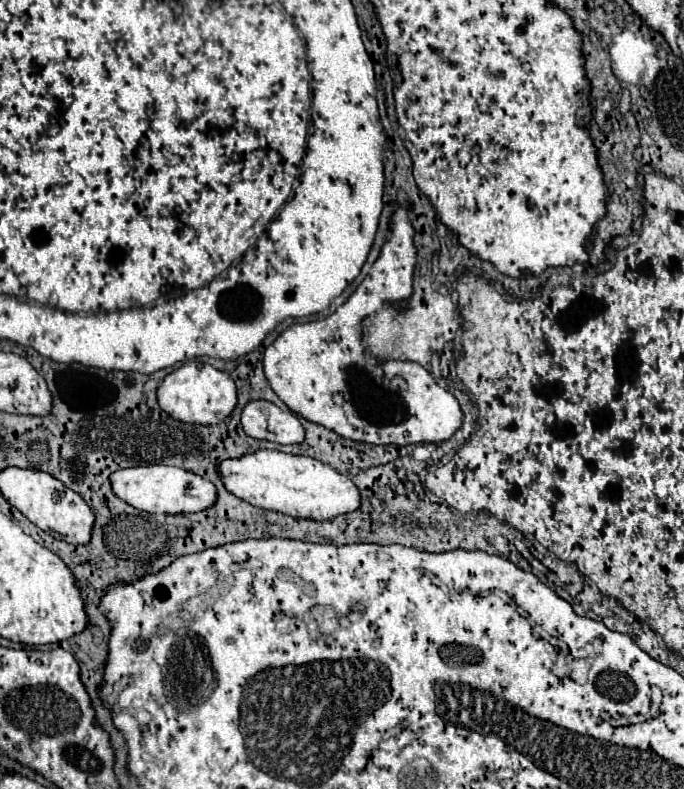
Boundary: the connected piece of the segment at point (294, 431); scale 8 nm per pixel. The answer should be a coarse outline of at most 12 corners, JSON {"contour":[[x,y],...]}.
{"contour":[[264,399],[246,403],[250,437],[282,445],[304,441],[298,417]]}

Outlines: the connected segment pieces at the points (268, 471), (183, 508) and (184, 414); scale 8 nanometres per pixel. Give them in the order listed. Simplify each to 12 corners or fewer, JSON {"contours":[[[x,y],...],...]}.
{"contours":[[[260,449],[216,469],[260,509],[326,521],[360,507],[346,475]],[[128,467],[112,491],[148,513],[196,513],[216,487],[180,467]],[[186,363],[158,387],[158,405],[184,423],[216,425],[236,385],[210,363]]]}

